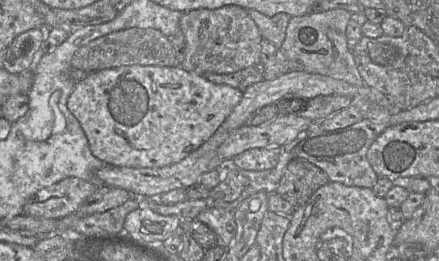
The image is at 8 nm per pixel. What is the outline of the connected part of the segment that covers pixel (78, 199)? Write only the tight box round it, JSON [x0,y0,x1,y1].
[22,177,97,219]

